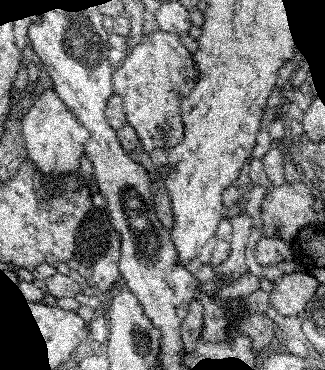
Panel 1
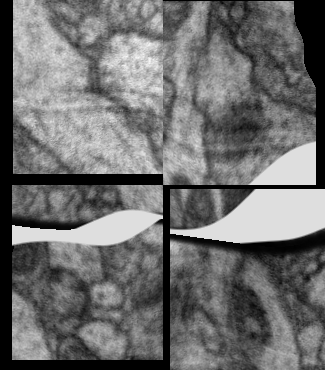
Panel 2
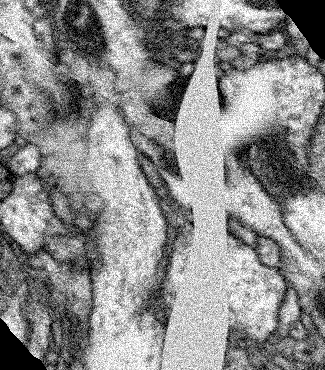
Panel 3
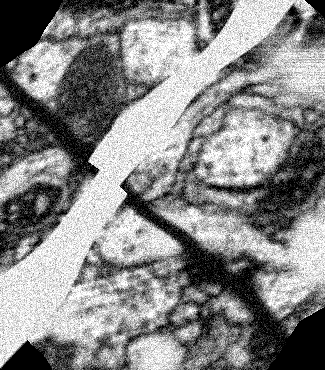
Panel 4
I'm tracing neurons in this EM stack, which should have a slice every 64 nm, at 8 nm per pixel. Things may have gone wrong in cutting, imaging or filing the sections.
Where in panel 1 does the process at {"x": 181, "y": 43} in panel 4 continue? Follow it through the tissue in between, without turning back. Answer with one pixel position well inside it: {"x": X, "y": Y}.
{"x": 56, "y": 138}

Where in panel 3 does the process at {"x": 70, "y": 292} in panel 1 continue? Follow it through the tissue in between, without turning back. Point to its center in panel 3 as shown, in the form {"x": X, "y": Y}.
{"x": 224, "y": 52}

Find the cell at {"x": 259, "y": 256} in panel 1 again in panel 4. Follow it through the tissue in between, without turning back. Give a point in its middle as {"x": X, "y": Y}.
{"x": 186, "y": 313}

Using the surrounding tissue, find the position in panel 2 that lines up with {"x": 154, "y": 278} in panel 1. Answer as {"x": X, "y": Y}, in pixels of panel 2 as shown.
{"x": 215, "y": 259}

